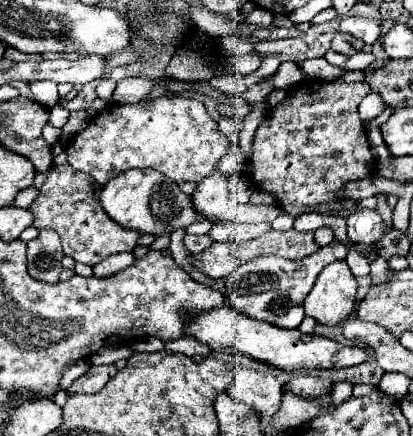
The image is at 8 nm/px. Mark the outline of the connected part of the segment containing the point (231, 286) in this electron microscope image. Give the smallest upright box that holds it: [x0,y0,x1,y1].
[225,240,347,328]

